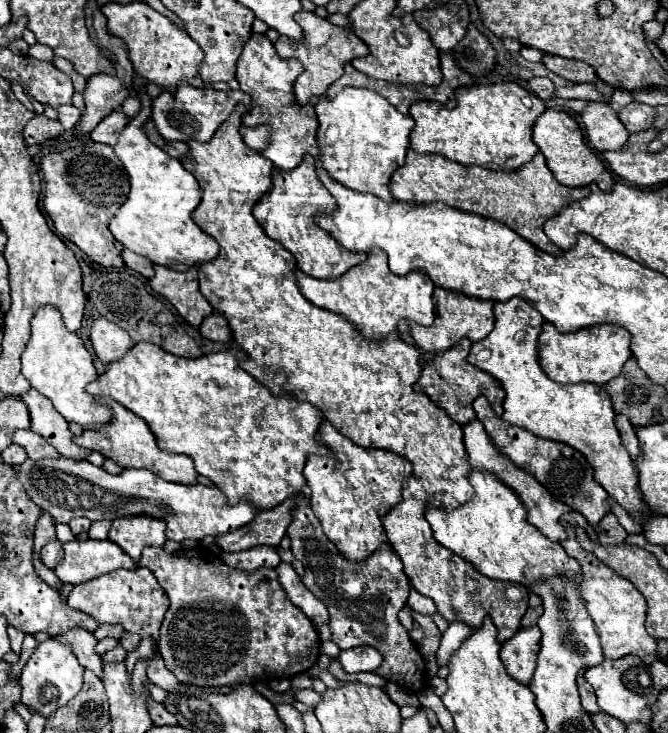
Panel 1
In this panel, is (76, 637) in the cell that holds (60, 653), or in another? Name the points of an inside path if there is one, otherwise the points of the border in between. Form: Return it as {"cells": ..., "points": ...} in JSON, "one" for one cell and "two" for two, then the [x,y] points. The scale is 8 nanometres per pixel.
{"cells":"two","points":[[53,637],[57,642],[71,646],[73,654],[84,669]]}

